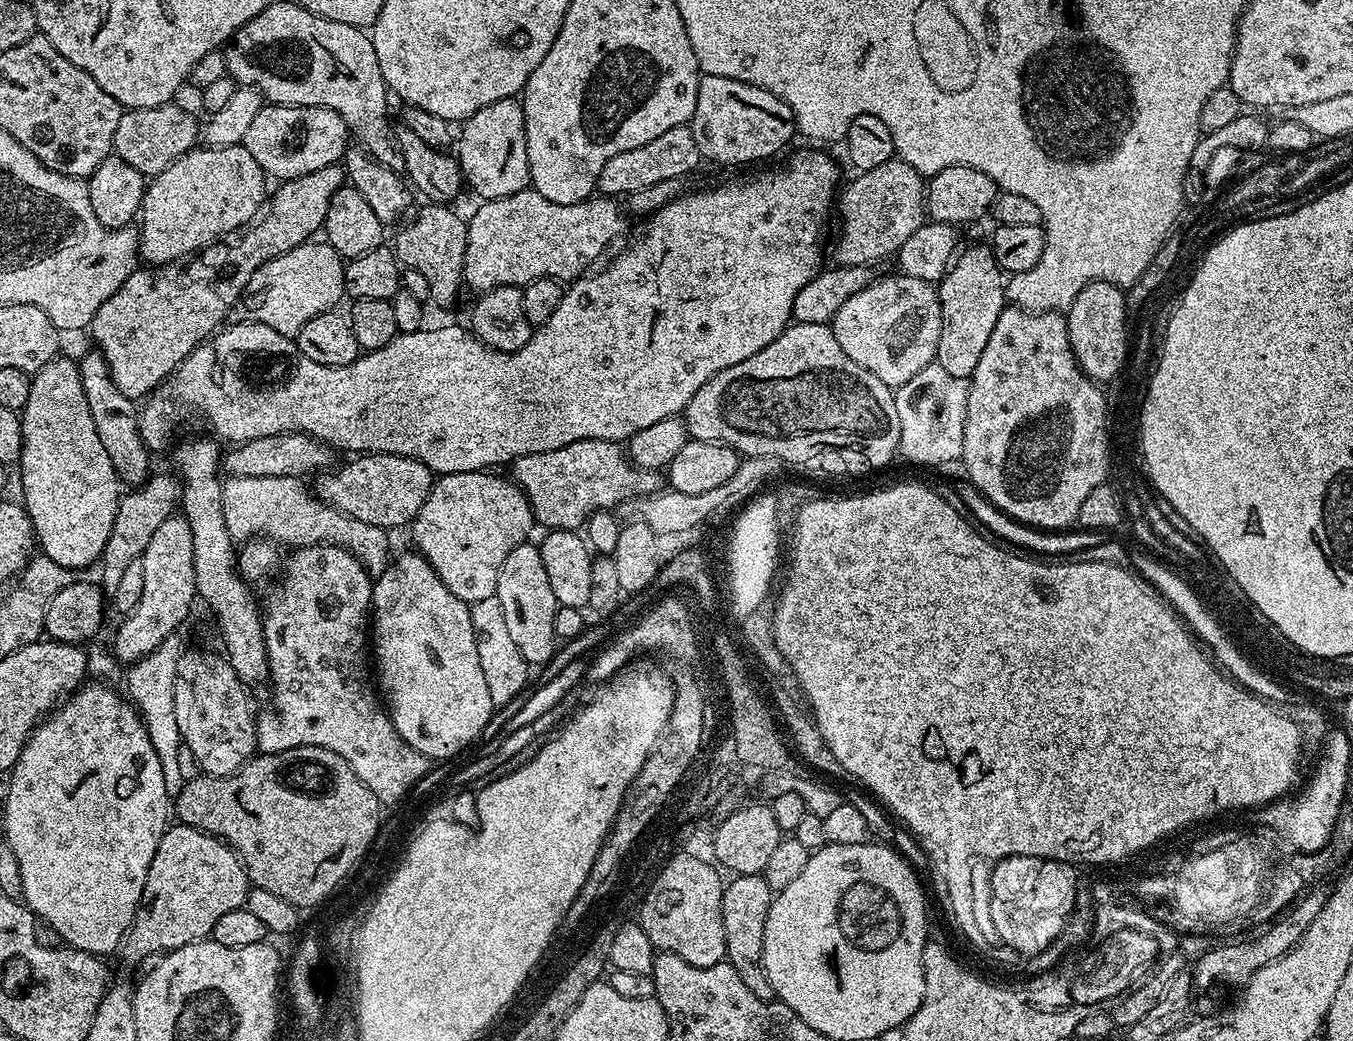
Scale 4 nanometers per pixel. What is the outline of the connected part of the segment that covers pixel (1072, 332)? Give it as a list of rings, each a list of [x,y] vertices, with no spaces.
[[[1105,280],[1090,282],[1074,298],[1074,302],[1066,309],[1068,322],[1068,337],[1070,346],[1074,346],[1080,352],[1080,361],[1087,366],[1088,372],[1092,372],[1097,378],[1103,378],[1105,374],[1112,376],[1114,366],[1125,366],[1128,356],[1128,298],[1125,289],[1118,284],[1111,284]]]

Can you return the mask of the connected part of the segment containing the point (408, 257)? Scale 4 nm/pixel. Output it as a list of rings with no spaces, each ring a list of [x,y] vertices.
[[[428,202],[416,212],[416,217],[396,236],[396,259],[404,268],[419,270],[430,286],[431,303],[448,308],[456,300],[464,284],[464,263],[468,241],[467,219],[444,202]]]

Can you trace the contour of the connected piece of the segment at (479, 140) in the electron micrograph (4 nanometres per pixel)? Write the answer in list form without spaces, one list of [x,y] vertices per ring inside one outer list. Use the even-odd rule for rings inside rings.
[[[502,98],[482,106],[458,128],[458,163],[463,183],[480,195],[481,201],[506,198],[529,187],[530,166],[526,154],[524,105],[516,98]],[[460,128],[460,132],[459,132]]]

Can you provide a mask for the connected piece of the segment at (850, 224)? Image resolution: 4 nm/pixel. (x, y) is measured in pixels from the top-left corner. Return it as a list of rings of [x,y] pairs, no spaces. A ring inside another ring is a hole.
[[[899,158],[882,162],[882,166],[874,166],[874,170],[853,177],[838,192],[840,237],[836,240],[835,263],[872,266],[875,260],[895,257],[902,242],[926,223],[926,180]]]

